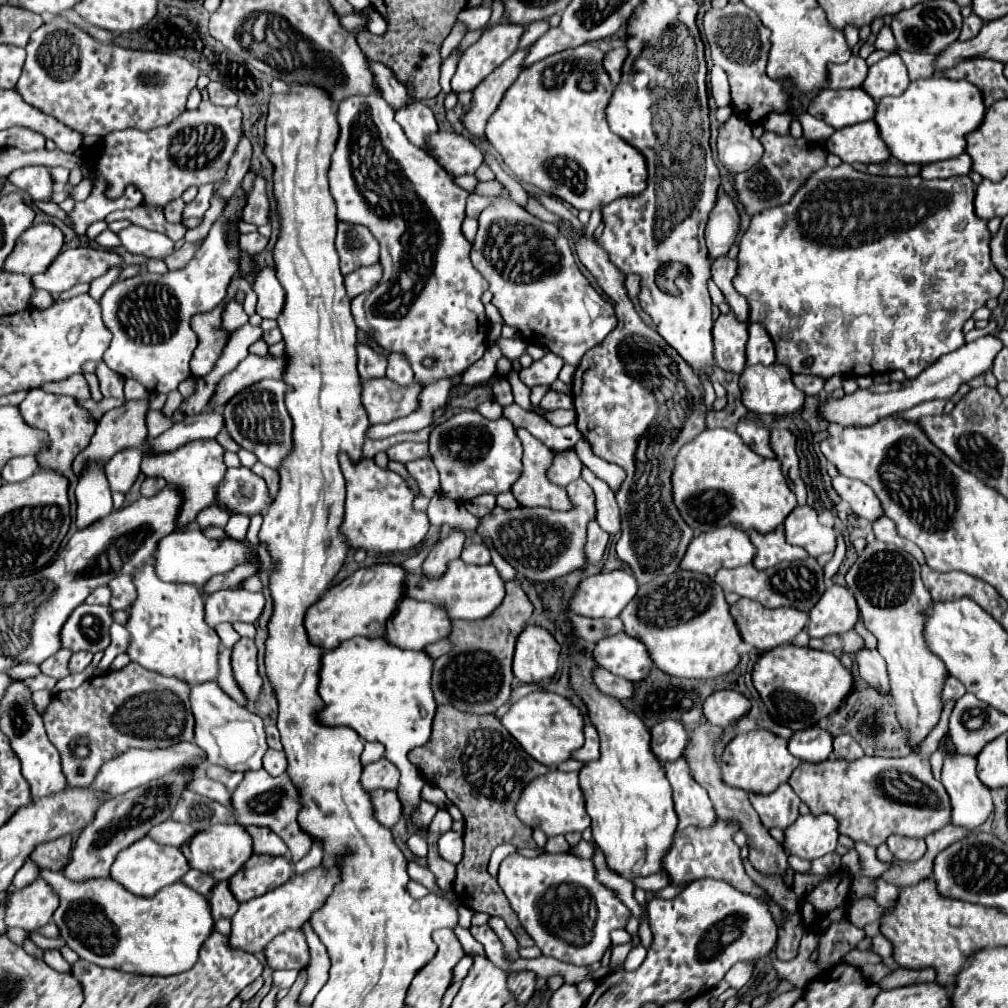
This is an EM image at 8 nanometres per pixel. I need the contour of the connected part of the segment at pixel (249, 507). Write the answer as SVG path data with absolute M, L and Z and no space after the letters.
M247 467L227 469L223 483L217 489L217 501L233 513L255 515L269 507L269 495L265 481Z

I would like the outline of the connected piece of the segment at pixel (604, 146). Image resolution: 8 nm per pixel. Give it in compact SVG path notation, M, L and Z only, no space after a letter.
M593 45L567 49L537 61L535 65L527 67L507 89L503 101L487 123L489 143L503 157L503 163L517 179L531 183L545 193L561 197L579 211L593 211L623 195L637 195L647 185L647 163L643 155L617 137L607 125L605 107L613 95L615 85L605 73L601 61L603 51Z

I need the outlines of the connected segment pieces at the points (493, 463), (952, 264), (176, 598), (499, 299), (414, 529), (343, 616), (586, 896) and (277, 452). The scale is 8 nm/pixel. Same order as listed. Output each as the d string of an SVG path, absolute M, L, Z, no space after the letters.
M459 411L445 423L433 427L429 435L429 449L431 449L431 459L439 471L439 481L441 481L441 495L449 497L459 503L467 503L483 493L499 495L511 489L511 485L519 479L521 475L521 455L523 447L521 441L515 437L515 427L509 419L485 419L477 411Z
M841 163L839 167L829 167L825 165L823 169L815 171L811 179L805 181L805 185L799 187L799 191L795 193L795 197L787 203L787 205L781 205L781 215L783 215L783 223L781 223L781 229L779 233L745 233L739 241L739 255L737 255L737 275L735 275L735 281L733 281L733 287L747 299L749 303L749 323L761 323L769 337L773 339L775 343L775 353L777 353L777 359L775 363L779 365L787 365L791 369L791 373L807 373L807 375L817 375L817 377L823 377L823 379L829 379L837 373L841 375L871 375L871 373L889 373L889 371L895 371L895 369L901 369L907 379L913 379L917 377L923 369L927 369L929 365L933 365L941 355L945 353L951 353L955 349L959 349L961 345L965 345L965 339L963 339L963 325L965 321L971 317L971 313L979 307L985 305L987 299L991 297L999 297L1001 295L1001 289L1003 289L1003 275L995 269L993 261L991 261L991 249L989 249L989 241L991 241L991 233L987 231L987 221L981 221L979 217L975 217L975 209L973 209L973 197L975 197L975 185L969 177L949 177L949 179L933 179L933 181L927 181L923 177L877 177L877 175L867 175L867 173L859 173L855 171L851 165L847 163Z
M145 563L141 569L135 569L131 577L137 589L137 597L131 603L131 609L127 609L129 617L125 623L125 629L129 631L129 647L125 653L131 661L163 675L175 675L189 685L217 679L217 655L221 641L215 629L205 623L201 591L195 585L161 581L155 575L153 563Z
M497 197L479 215L479 231L471 249L473 267L489 281L489 291L493 293L493 305L499 309L505 325L519 329L525 341L535 345L547 345L553 353L563 357L569 365L577 365L581 357L595 345L599 345L617 325L613 305L605 301L581 275L573 259L567 237L553 225L545 223L509 197Z
M339 455L339 461L347 485L345 521L341 525L341 531L351 543L351 549L391 553L417 547L429 531L429 519L425 513L413 511L413 493L407 483L397 473L377 467L373 459L351 463L347 455Z
M375 563L355 571L351 577L343 579L331 587L321 601L317 601L305 615L305 629L309 641L325 651L335 649L339 643L363 635L363 637L385 637L385 623L395 613L399 601L403 599L403 577L407 571L397 563Z
M543 853L539 857L527 859L523 855L509 855L499 867L499 885L505 891L511 909L517 913L525 931L535 939L535 945L545 957L553 957L563 963L591 967L601 961L603 953L611 947L609 933L613 929L625 929L631 911L623 905L617 893L595 879L595 865L591 859L575 857L573 853Z
M263 379L247 389L243 389L239 395L235 395L225 407L223 407L223 415L225 415L225 425L229 435L247 451L255 453L259 457L261 463L265 463L267 467L279 469L281 461L285 459L285 455L291 451L291 431L293 431L293 423L291 417L287 413L287 407L283 403L283 393L289 387L283 381L275 381L275 379Z

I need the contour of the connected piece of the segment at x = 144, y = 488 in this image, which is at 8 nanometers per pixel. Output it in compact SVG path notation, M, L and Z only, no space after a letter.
M145 479L143 481L143 485L141 485L141 495L143 497L153 497L153 495L157 495L161 489L165 487L165 481L163 479Z

